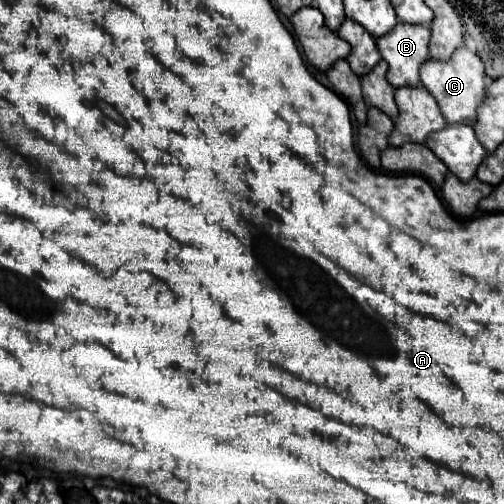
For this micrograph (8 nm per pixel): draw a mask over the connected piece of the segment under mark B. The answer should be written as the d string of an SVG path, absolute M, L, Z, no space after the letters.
M397 23L393 31L375 39L381 57L387 61L387 79L397 87L417 87L419 67L429 59L429 37L427 27Z

